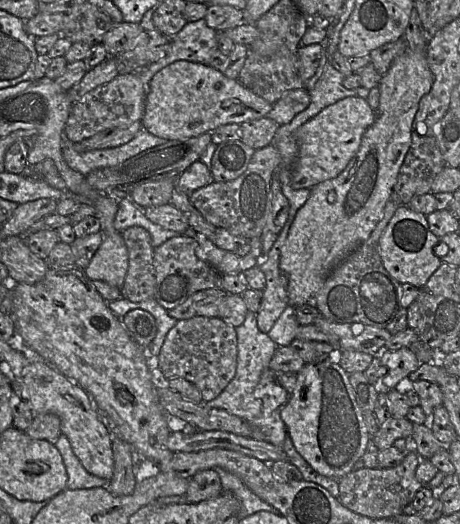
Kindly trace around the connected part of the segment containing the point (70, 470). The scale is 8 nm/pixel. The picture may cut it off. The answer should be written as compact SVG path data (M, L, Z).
M61 434L55 444L60 452L66 472L67 472L67 488L75 489L90 489L97 487L104 487L108 489L109 480L99 478L87 472L79 459L74 454L68 438Z

